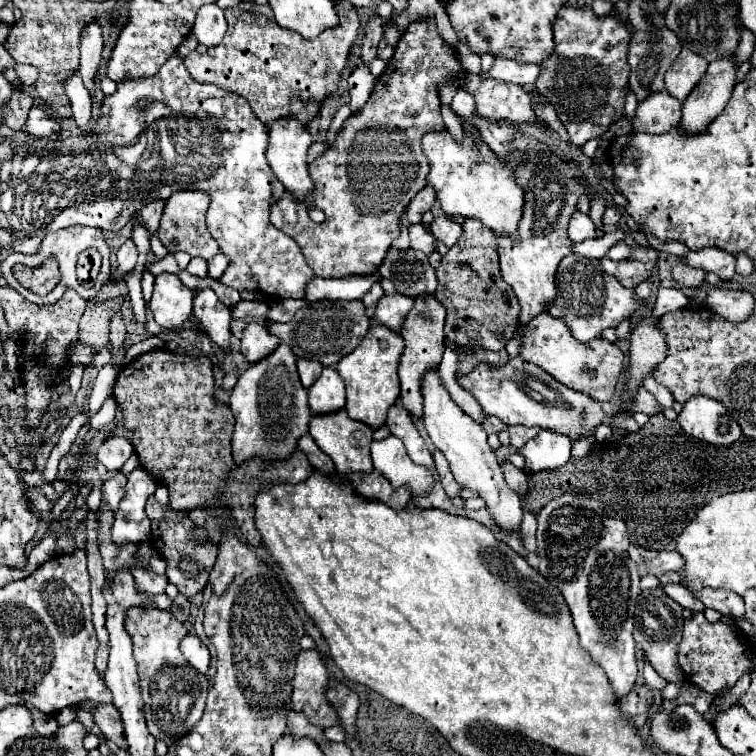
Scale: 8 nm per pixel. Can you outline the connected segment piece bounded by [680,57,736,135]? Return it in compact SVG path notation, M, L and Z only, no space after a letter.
M722 57L710 63L708 71L682 105L680 131L690 135L704 133L706 127L714 121L714 117L724 111L724 105L728 103L734 89L734 79L734 59Z

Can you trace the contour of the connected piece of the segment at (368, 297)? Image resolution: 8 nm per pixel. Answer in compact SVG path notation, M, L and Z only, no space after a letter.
M374 283L374 285L370 287L370 291L362 297L362 301L364 301L364 305L366 305L366 307L370 307L370 305L374 305L382 295L384 295L384 291L382 291L380 283Z

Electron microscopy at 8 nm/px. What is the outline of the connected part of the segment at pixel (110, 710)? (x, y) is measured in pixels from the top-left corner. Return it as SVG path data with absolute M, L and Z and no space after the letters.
M98 705L94 711L94 723L102 731L104 739L108 739L108 741L116 743L120 749L128 751L122 719L120 719L120 713L114 705Z

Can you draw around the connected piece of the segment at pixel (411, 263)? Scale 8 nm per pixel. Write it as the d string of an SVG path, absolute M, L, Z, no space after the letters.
M390 249L380 265L380 275L390 279L398 293L406 297L418 297L422 293L434 293L438 281L428 263L428 255L416 249Z

